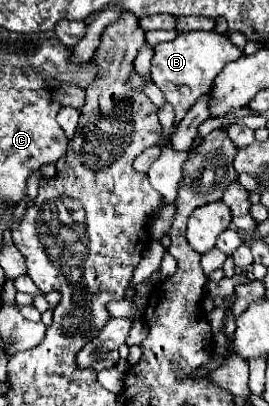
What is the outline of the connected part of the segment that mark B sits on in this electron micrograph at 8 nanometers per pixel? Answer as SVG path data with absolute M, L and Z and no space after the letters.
M181 32L171 42L161 42L155 46L155 54L151 60L151 80L165 94L165 100L175 108L175 128L179 120L187 114L187 110L195 104L195 100L207 92L211 92L217 74L233 60L239 60L243 52L231 44L225 34L217 32Z

